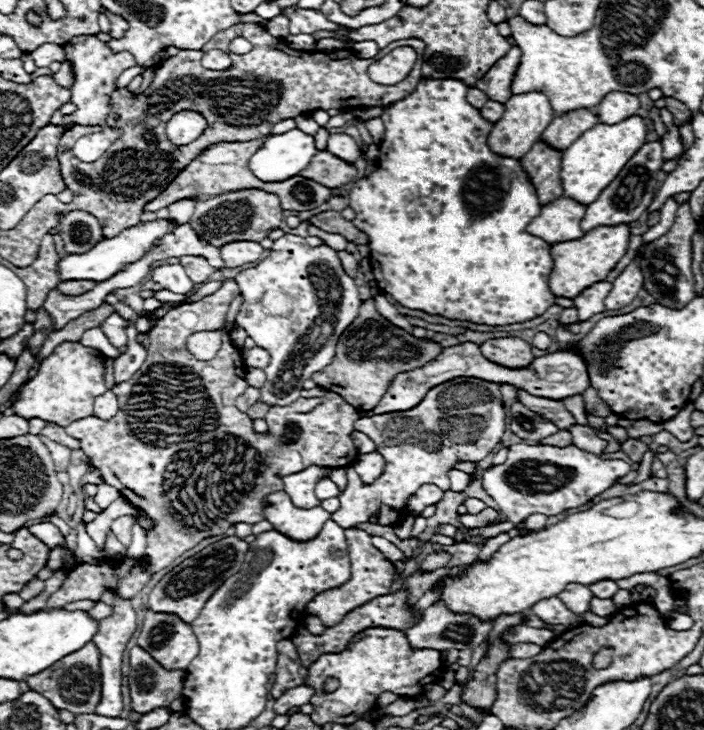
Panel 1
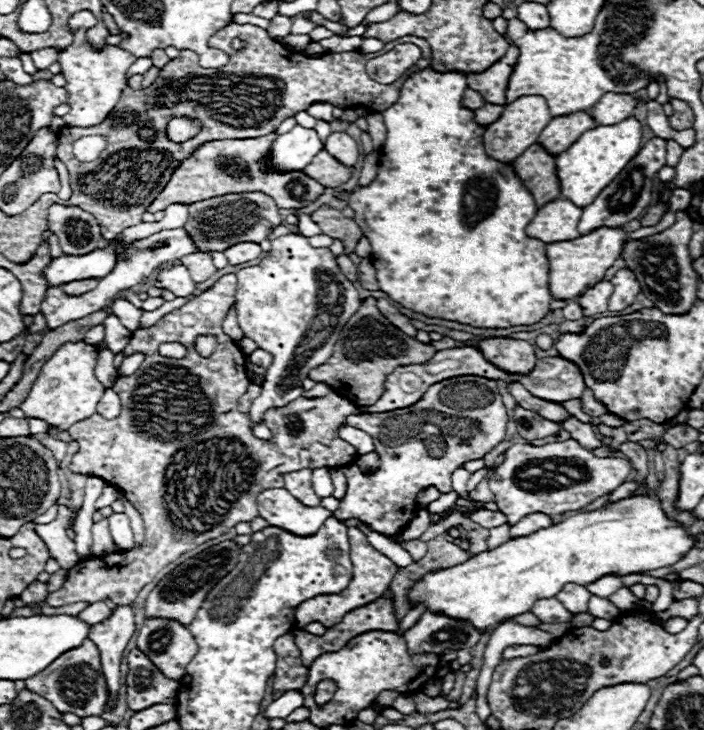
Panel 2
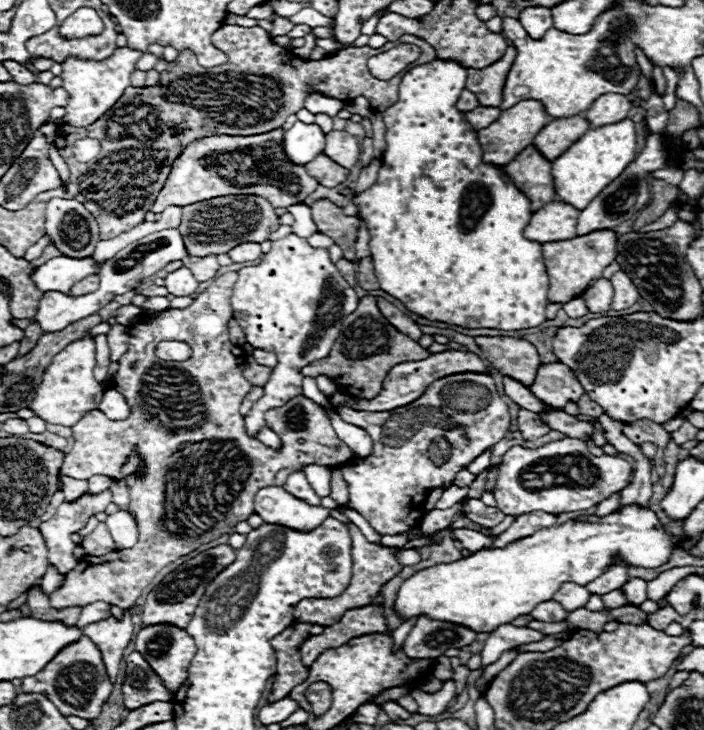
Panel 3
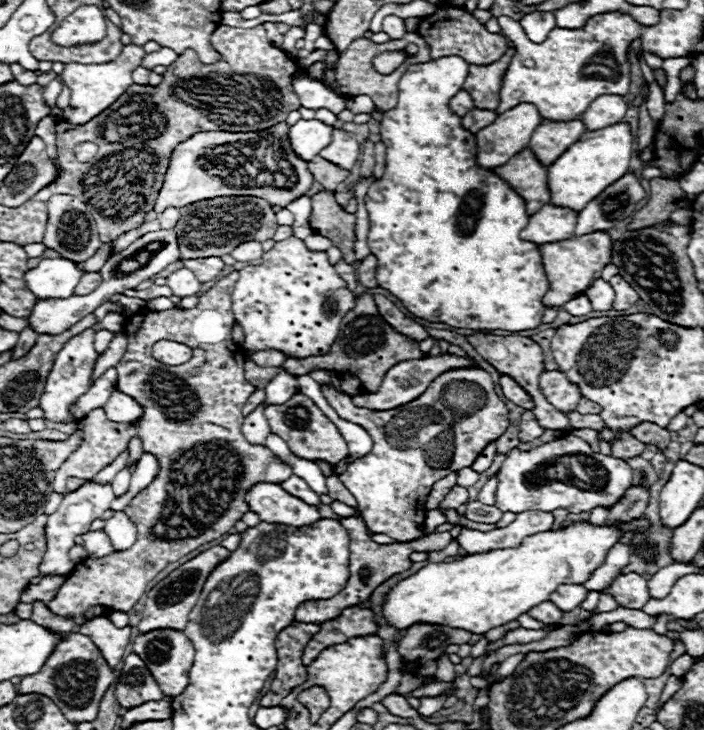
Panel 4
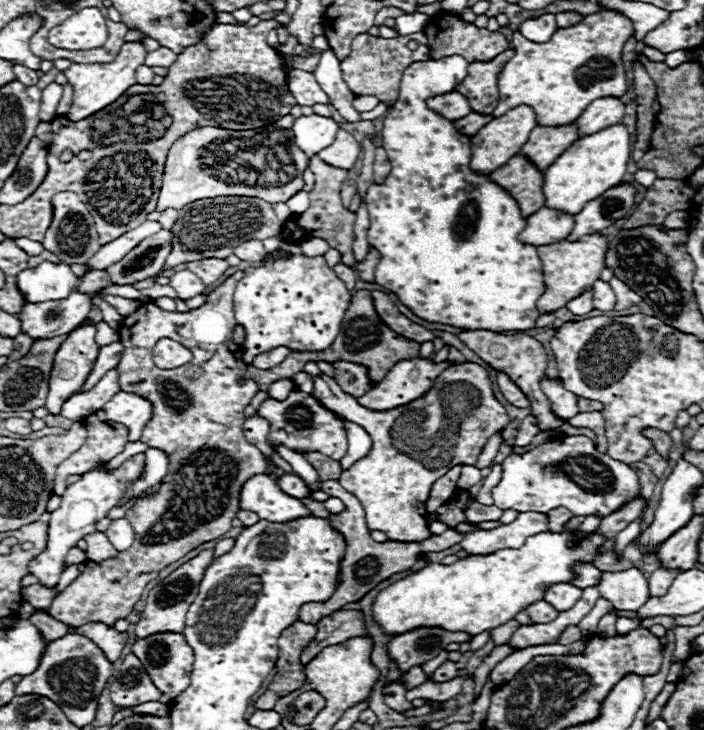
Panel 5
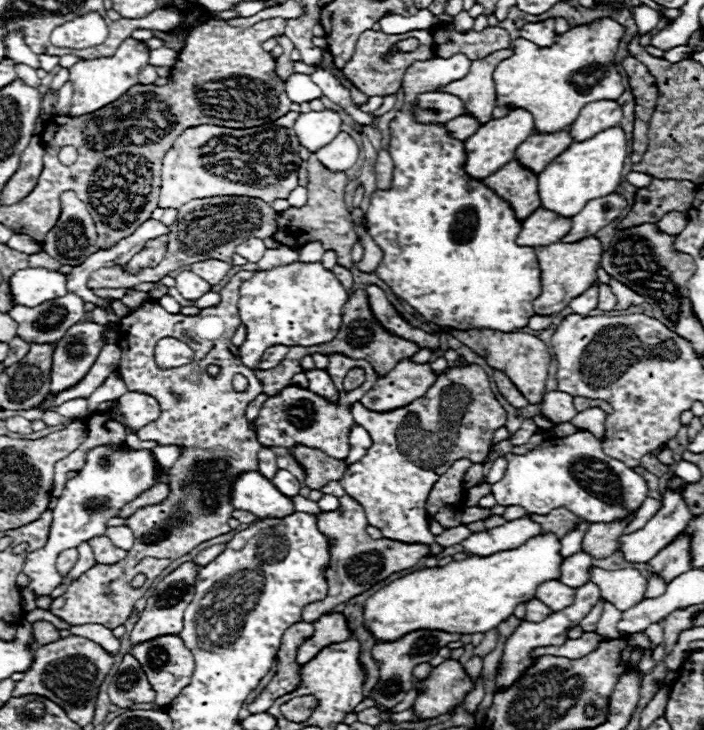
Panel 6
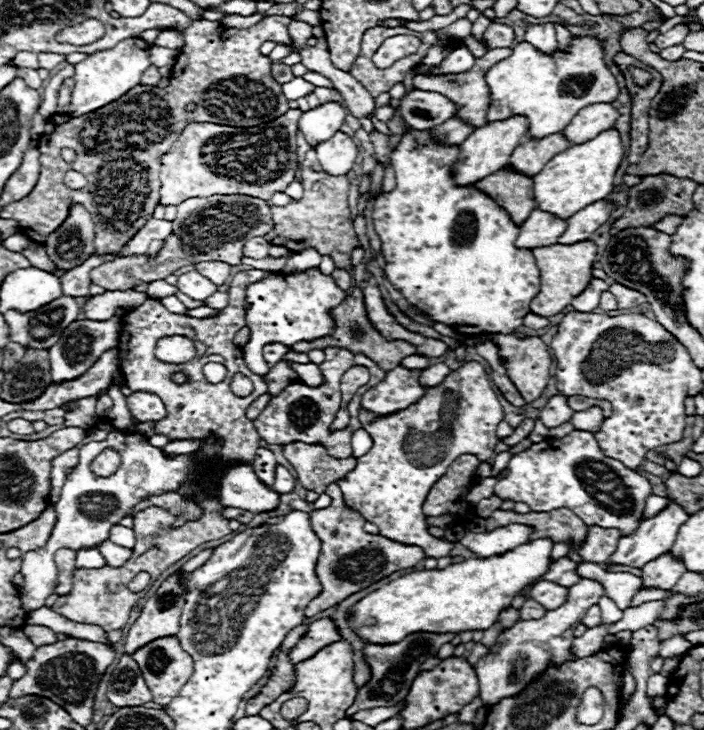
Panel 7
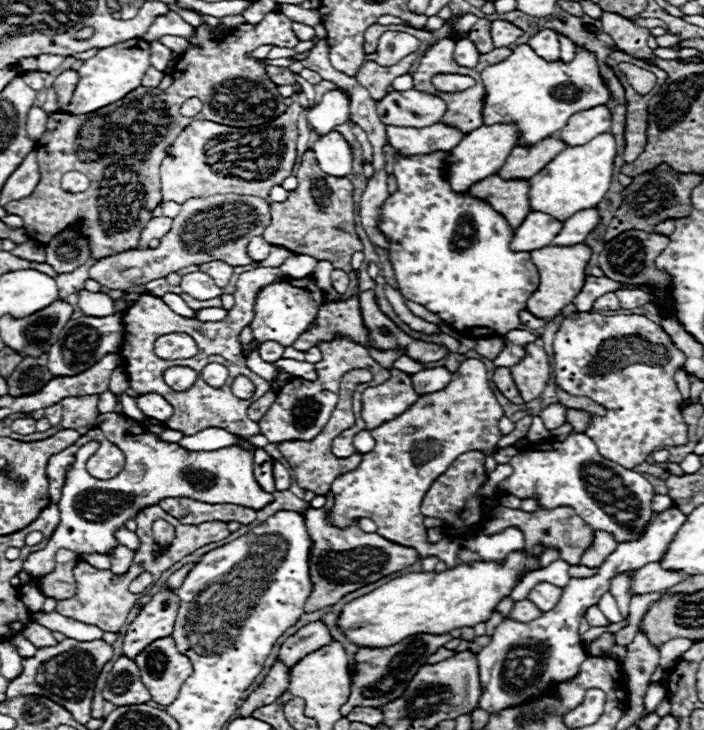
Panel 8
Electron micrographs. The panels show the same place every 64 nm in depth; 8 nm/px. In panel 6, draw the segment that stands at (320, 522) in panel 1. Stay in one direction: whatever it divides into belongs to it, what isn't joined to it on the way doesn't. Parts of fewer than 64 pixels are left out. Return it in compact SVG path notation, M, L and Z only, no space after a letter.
M244 472L240 474L234 484L232 484L232 506L238 510L248 510L256 514L258 518L284 518L294 512L292 502L288 496L278 492L272 482L268 482L262 474L258 472Z

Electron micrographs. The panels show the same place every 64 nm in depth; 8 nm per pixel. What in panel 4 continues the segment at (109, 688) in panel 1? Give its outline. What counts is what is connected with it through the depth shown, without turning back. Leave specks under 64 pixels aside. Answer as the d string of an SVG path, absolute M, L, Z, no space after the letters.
M96 618L94 626L82 624L80 634L92 638L92 642L100 648L104 660L116 670L118 662L124 656L124 648L130 642L130 626L126 628L116 628L108 618Z

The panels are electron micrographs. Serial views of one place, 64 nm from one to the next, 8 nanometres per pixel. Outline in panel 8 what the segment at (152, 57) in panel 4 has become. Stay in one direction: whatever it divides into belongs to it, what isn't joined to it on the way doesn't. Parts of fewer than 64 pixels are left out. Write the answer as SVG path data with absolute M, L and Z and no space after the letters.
M158 40L150 42L150 48L152 48L152 56L150 56L152 66L154 66L156 70L164 72L166 66L168 66L168 62L170 62L170 50L168 50L164 44L160 44Z

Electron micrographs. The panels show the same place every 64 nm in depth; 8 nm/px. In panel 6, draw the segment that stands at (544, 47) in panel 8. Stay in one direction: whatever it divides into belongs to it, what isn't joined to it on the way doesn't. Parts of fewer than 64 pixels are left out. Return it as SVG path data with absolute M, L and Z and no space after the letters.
M546 20L546 22L530 22L520 30L520 36L524 40L534 42L536 46L552 46L554 38L556 38L556 30L554 30L554 20Z

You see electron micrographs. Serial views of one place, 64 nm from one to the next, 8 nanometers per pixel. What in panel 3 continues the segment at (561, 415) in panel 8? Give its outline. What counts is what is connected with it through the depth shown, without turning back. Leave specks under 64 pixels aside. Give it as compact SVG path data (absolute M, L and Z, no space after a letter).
M560 362L556 364L542 364L536 374L536 382L530 388L536 398L544 404L564 410L568 402L578 402L584 394L584 388L574 378L574 374Z

